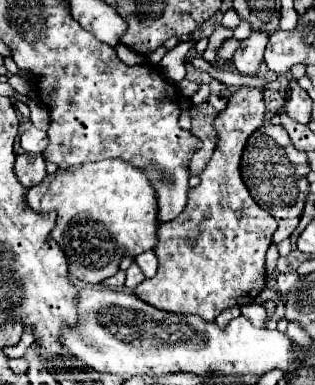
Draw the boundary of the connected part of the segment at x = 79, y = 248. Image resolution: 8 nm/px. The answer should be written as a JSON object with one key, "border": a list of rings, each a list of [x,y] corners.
{"border":[[[119,159],[57,169],[27,191],[27,203],[35,211],[57,211],[51,237],[65,251],[69,273],[85,283],[105,281],[119,271],[121,257],[135,257],[157,245],[155,189],[137,167]]]}

